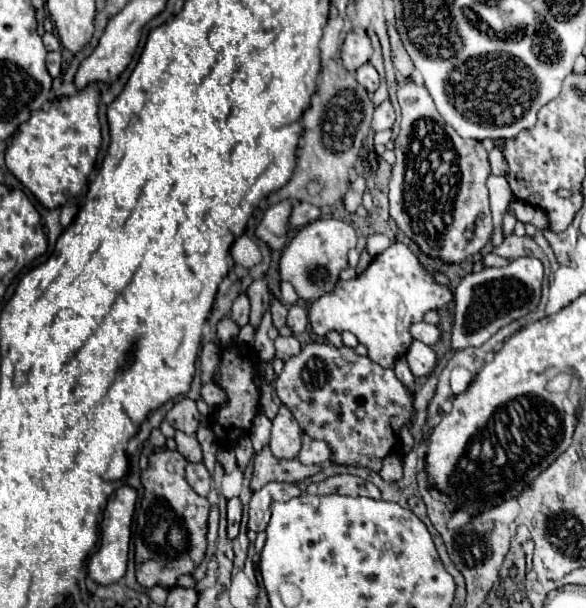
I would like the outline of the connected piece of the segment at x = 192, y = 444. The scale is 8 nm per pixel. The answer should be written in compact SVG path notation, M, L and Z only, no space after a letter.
M176 432L176 446L178 452L188 460L188 462L202 462L202 450L196 440L196 436L188 436L184 432Z

